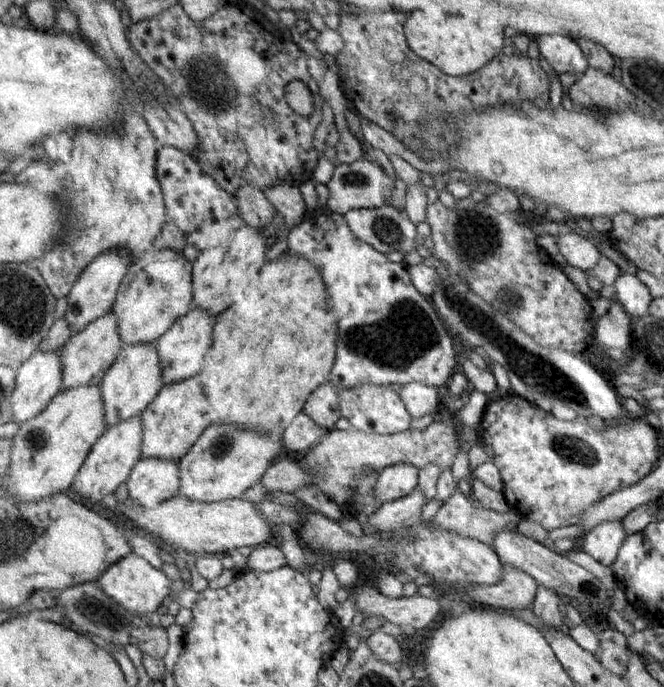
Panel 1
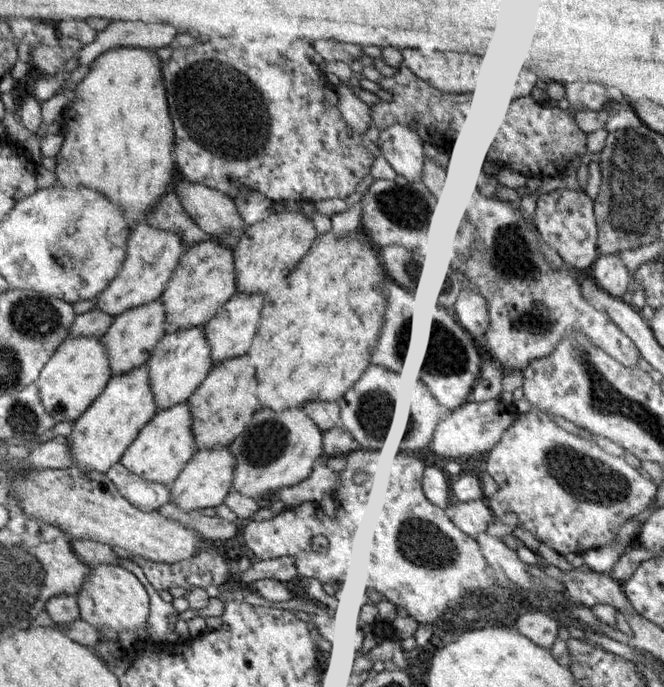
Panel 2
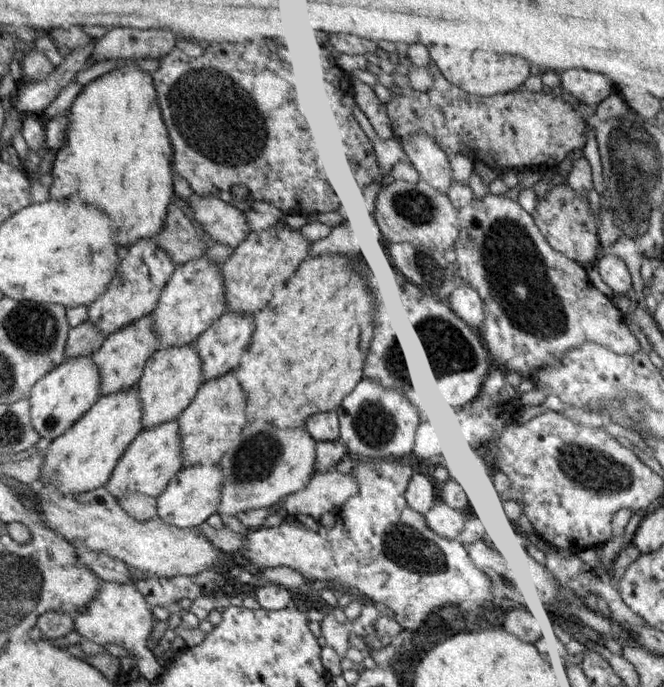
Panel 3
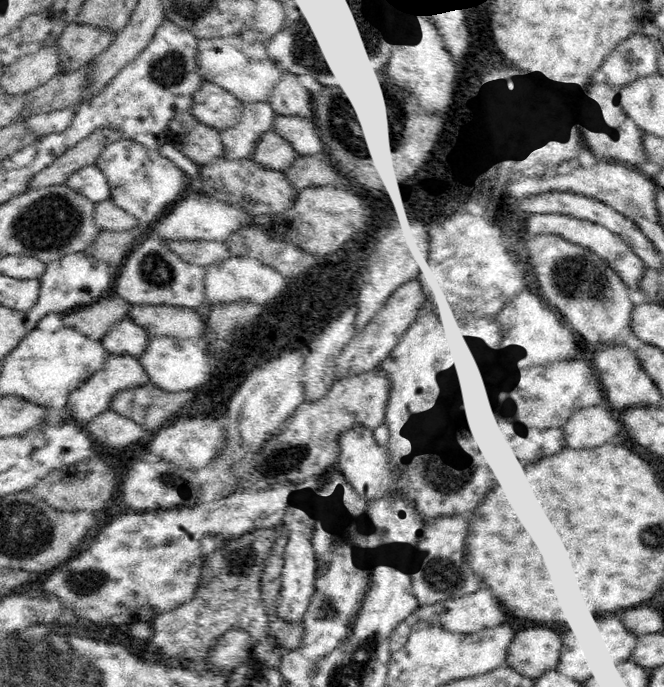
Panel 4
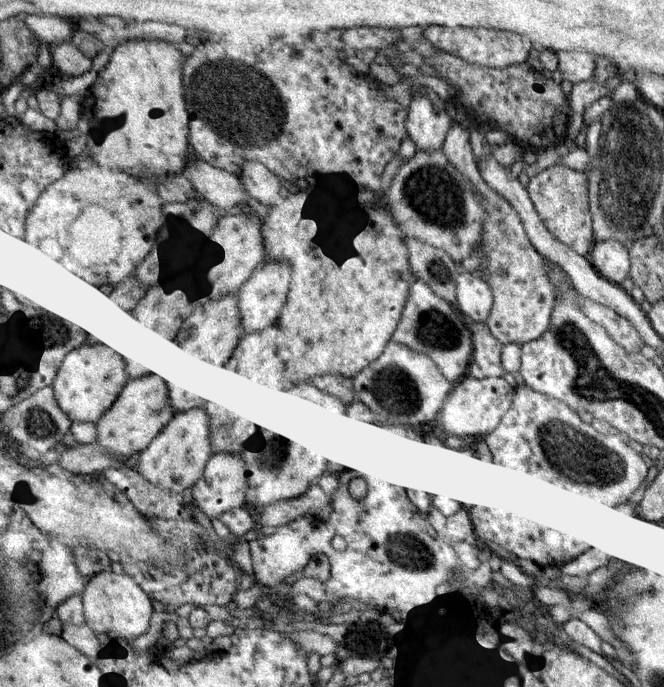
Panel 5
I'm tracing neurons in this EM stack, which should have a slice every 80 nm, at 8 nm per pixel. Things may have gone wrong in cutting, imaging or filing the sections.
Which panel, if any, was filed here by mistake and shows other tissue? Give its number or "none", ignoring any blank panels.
4

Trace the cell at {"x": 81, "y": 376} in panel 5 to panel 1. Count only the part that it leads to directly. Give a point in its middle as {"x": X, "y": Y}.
{"x": 40, "y": 380}

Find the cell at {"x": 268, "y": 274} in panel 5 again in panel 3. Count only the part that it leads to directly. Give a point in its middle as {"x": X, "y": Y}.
{"x": 222, "y": 347}

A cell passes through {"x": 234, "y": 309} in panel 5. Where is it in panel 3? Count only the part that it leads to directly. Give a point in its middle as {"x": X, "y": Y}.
{"x": 173, "y": 376}

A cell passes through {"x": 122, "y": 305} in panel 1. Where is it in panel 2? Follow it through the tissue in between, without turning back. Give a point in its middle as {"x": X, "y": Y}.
{"x": 205, "y": 280}

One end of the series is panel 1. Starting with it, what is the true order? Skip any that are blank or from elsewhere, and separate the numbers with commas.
1, 3, 2, 5

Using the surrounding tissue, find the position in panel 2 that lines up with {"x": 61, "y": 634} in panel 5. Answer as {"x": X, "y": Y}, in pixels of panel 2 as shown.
{"x": 51, "y": 622}

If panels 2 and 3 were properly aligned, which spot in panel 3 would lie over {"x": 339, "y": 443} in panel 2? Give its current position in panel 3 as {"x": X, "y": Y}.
{"x": 336, "y": 448}

